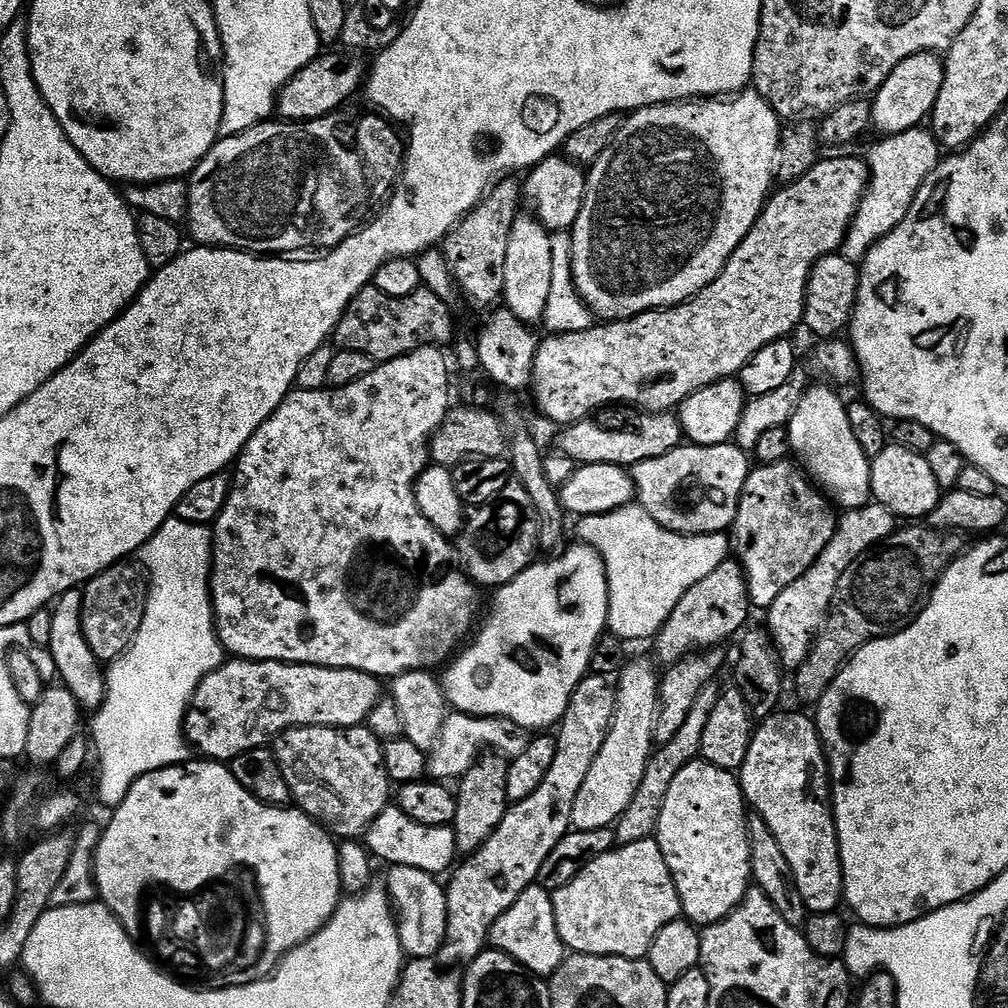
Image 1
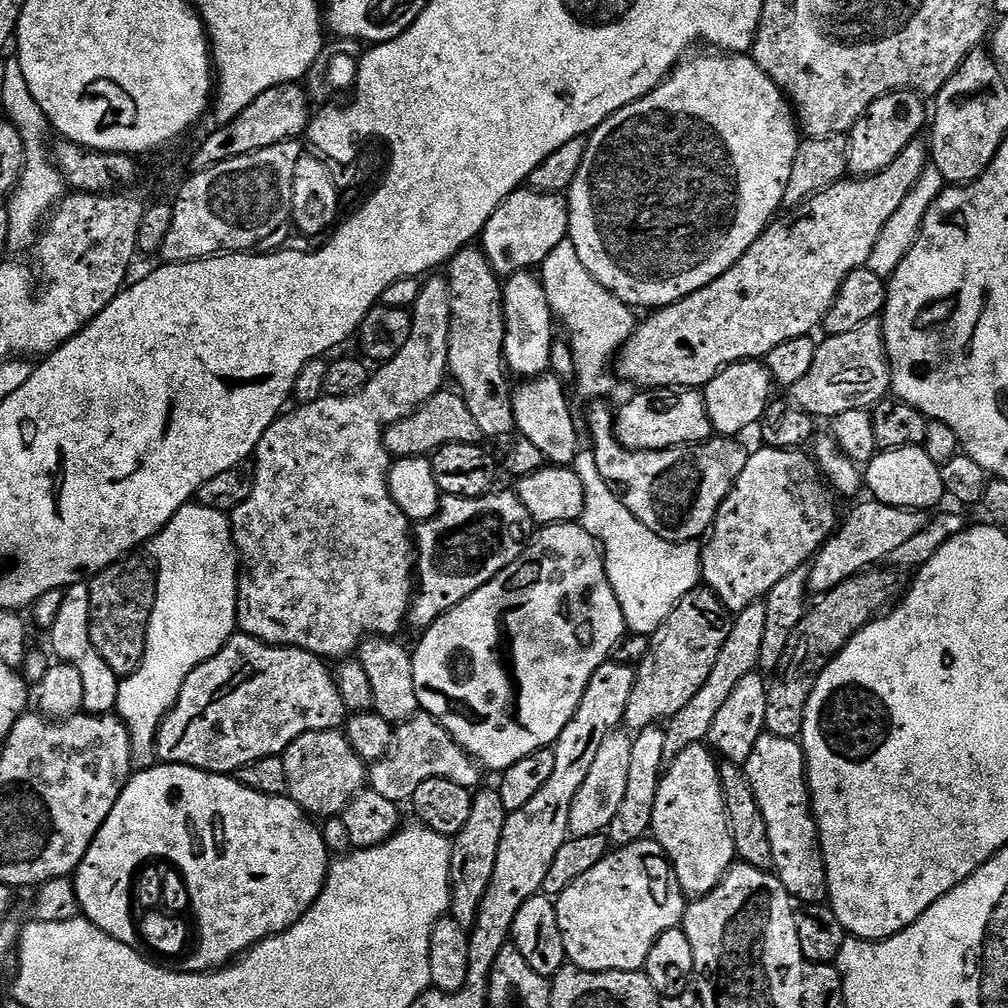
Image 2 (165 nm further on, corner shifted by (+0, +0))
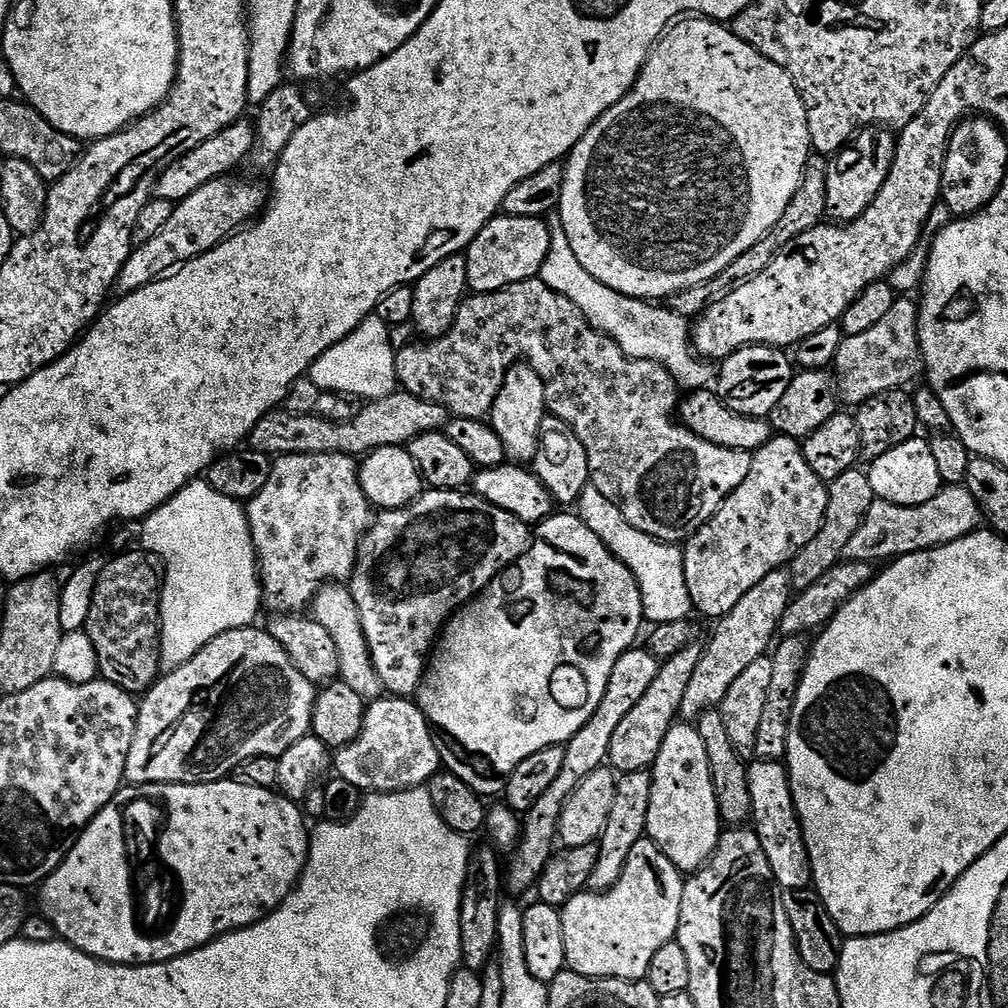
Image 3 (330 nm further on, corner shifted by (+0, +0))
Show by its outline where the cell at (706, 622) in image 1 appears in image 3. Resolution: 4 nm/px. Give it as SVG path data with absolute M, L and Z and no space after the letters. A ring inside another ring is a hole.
M692 642L681 652L674 654L674 658L663 661L658 678L654 678L650 690L646 690L646 694L642 694L641 700L638 701L638 706L634 706L634 710L630 710L626 718L622 718L618 730L614 730L614 739L610 741L607 758L607 763L617 773L646 772L656 763L658 750L662 750L666 734L673 724L677 723L682 697L690 687L690 674L694 674L694 666L698 666L701 651L701 645Z

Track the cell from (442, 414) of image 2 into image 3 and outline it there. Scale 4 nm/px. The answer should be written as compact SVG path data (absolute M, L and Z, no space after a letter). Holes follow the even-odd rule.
M403 390L391 392L386 398L365 403L360 412L349 420L327 420L315 414L311 416L299 416L287 410L268 412L254 426L254 430L248 435L247 447L254 452L261 452L273 458L289 456L290 454L342 454L363 458L369 452L379 448L399 448L406 446L414 438L418 438L427 432L439 432L448 423L450 414L433 400L425 400L423 396L415 396Z

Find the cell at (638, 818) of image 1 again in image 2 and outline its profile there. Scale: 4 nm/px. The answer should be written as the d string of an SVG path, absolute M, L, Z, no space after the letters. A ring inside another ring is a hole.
M757 602L746 606L746 610L735 613L732 629L726 638L726 646L718 650L718 662L714 662L714 670L710 670L710 678L702 682L702 690L678 710L671 720L667 721L664 733L666 734L666 750L662 750L662 758L665 765L674 762L682 750L690 750L690 746L704 744L710 734L710 725L714 723L714 717L718 715L718 709L730 699L734 686L746 674L757 671L762 654L762 638L766 634L766 606L763 602Z

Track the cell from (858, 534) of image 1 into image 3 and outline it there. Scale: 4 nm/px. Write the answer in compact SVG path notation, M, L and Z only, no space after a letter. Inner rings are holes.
M944 486L930 502L919 504L918 506L898 506L885 500L876 499L870 506L862 526L858 526L858 534L850 538L850 546L846 546L845 557L849 560L866 562L872 564L876 560L891 562L902 556L909 556L915 552L924 552L927 548L940 548L943 544L954 542L958 538L966 538L970 533L977 531L982 524L982 513L980 503L970 494L966 486Z

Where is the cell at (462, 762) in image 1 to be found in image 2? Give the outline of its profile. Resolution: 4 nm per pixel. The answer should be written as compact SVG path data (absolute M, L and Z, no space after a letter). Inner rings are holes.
M420 712L395 729L388 755L369 767L368 784L371 791L381 794L387 801L402 804L409 801L418 786L430 778L446 778L458 786L477 789L480 786L479 771L479 765L454 742L449 732L431 715Z

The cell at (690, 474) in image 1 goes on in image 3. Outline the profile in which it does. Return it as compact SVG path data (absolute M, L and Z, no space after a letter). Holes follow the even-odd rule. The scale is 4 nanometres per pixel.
M538 278L511 284L497 292L469 295L464 303L461 304L458 314L454 318L454 322L450 326L447 334L420 343L424 344L408 344L405 348L401 347L397 351L396 378L399 387L410 394L423 396L425 400L433 400L435 404L441 404L453 417L461 416L462 418L470 418L471 420L485 419L491 413L492 407L494 406L494 398L498 398L498 390L504 381L504 373L513 364L525 360L544 379L547 411L553 416L562 418L564 423L574 430L574 434L582 442L582 446L586 450L586 458L588 459L588 475L590 477L591 487L602 490L602 494L606 494L606 498L610 498L610 502L614 502L618 506L618 510L622 510L622 514L626 518L626 522L630 522L630 526L634 526L646 534L650 534L656 540L663 540L665 542L687 541L689 536L694 535L720 509L722 502L727 496L738 486L742 486L746 474L750 474L753 453L714 446L714 442L706 442L702 438L698 438L698 434L694 434L688 428L684 427L683 424L673 419L674 409L678 404L677 397L652 396L652 392L677 391L678 385L676 379L664 367L649 360L635 360L627 356L612 339L606 334L602 334L586 319L582 314L582 310L578 310L578 306L574 306L574 302L570 302L570 298L566 298L562 294L550 290L550 286L546 286Z

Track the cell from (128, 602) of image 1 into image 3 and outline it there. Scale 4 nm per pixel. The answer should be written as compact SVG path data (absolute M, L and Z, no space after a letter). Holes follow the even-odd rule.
M137 550L137 552L124 552L121 556L116 556L111 561L105 563L104 569L101 571L100 577L97 580L97 585L94 586L93 601L90 602L90 612L88 621L85 622L83 631L88 633L90 642L94 642L94 650L98 654L98 666L100 667L100 676L108 680L114 686L118 686L122 690L133 694L143 694L156 683L162 672L160 662L160 593L162 591L162 565L160 557L155 556L153 552L145 552Z

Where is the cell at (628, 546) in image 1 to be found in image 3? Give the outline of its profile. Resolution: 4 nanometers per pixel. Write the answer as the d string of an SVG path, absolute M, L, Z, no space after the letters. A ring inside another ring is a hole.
M591 486L585 488L578 501L578 515L598 538L632 571L642 594L644 619L655 626L662 622L687 621L688 612L693 611L692 599L686 586L686 570L684 569L684 549L672 542L656 540L650 534L630 526L610 498L602 494L602 490Z

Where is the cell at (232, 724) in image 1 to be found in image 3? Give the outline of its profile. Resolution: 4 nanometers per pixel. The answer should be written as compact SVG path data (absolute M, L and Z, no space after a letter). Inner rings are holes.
M249 626L238 630L230 630L226 634L214 638L206 647L197 650L194 658L190 658L190 662L165 671L156 683L147 692L143 693L136 713L134 742L130 746L130 754L126 758L125 781L132 786L146 784L213 784L231 777L237 766L244 764L250 758L258 758L259 756L278 758L283 752L290 750L290 746L294 746L294 742L298 742L303 736L311 733L317 691L317 685L311 684L306 678L302 678L298 666L294 666L294 662L290 662L290 654L286 654L286 650L282 646L278 646L275 638L263 627Z

